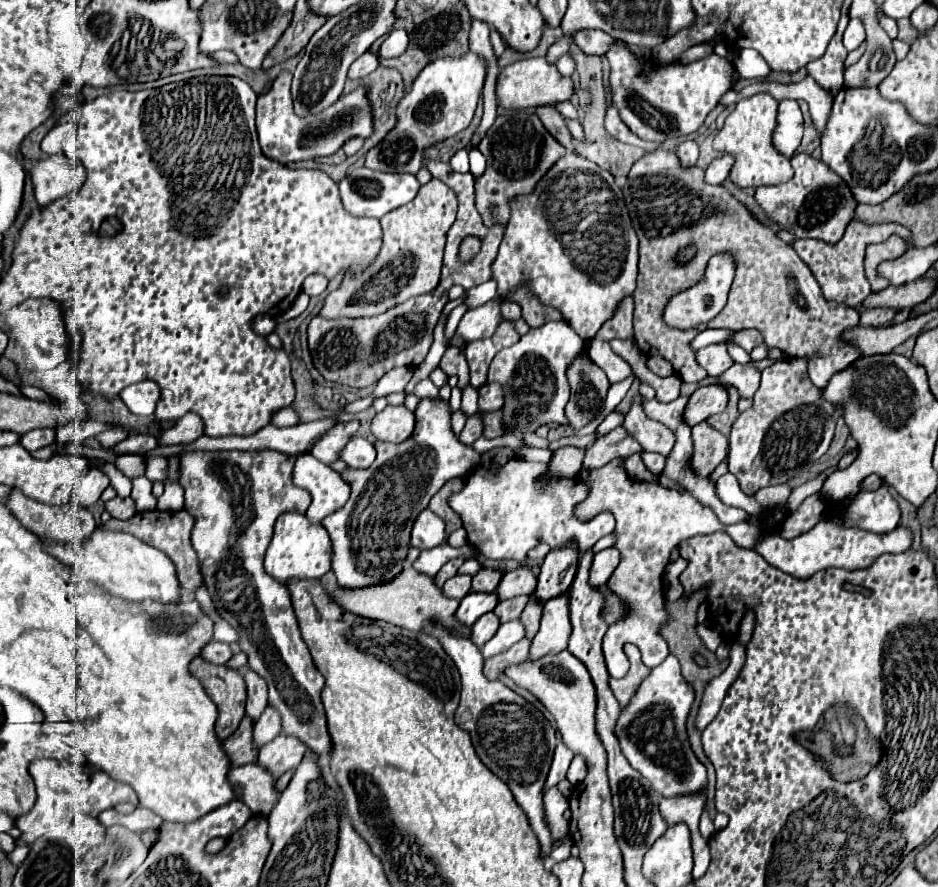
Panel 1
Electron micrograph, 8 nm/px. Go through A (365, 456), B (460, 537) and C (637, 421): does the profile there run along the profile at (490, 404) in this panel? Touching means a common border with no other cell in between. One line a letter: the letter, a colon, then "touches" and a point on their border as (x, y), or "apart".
A: apart
B: apart
C: apart

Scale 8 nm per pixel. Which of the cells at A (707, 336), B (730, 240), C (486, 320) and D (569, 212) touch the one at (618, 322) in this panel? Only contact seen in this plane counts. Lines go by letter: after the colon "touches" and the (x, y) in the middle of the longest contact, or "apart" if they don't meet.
A: apart
B: touches (633, 317)
C: apart
D: touches (613, 315)

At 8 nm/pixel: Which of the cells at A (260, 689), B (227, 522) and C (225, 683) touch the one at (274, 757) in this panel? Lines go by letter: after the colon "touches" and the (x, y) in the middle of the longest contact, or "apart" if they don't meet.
A: apart
B: touches (296, 737)
C: apart

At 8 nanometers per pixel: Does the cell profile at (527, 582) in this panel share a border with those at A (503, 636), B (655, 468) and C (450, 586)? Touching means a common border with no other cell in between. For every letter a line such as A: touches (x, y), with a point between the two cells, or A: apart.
A: apart
B: apart
C: apart

